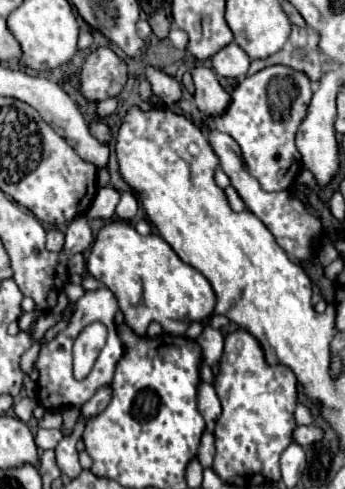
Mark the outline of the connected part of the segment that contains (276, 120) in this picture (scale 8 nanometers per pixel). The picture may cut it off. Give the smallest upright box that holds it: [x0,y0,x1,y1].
[205,65,313,191]

